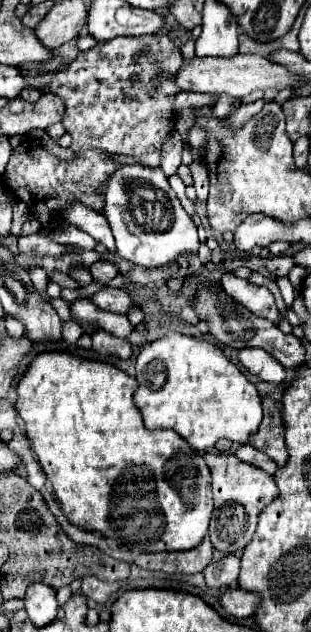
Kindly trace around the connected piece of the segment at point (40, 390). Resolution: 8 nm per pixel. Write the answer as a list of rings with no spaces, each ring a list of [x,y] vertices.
[[[43,352],[37,354],[35,360],[31,362],[27,374],[19,380],[17,384],[17,412],[21,420],[25,422],[27,436],[33,442],[33,450],[39,458],[41,468],[45,470],[47,478],[51,480],[55,500],[59,502],[65,518],[75,524],[81,530],[91,530],[99,532],[105,538],[115,540],[117,544],[133,550],[133,552],[177,552],[177,550],[193,550],[201,544],[201,540],[207,536],[207,526],[211,520],[213,512],[213,496],[211,496],[211,472],[203,460],[203,456],[191,448],[179,434],[173,430],[147,430],[143,424],[143,416],[139,408],[133,402],[133,394],[137,390],[137,380],[121,372],[119,368],[105,364],[105,362],[93,362],[93,360],[83,360],[67,352]]]

